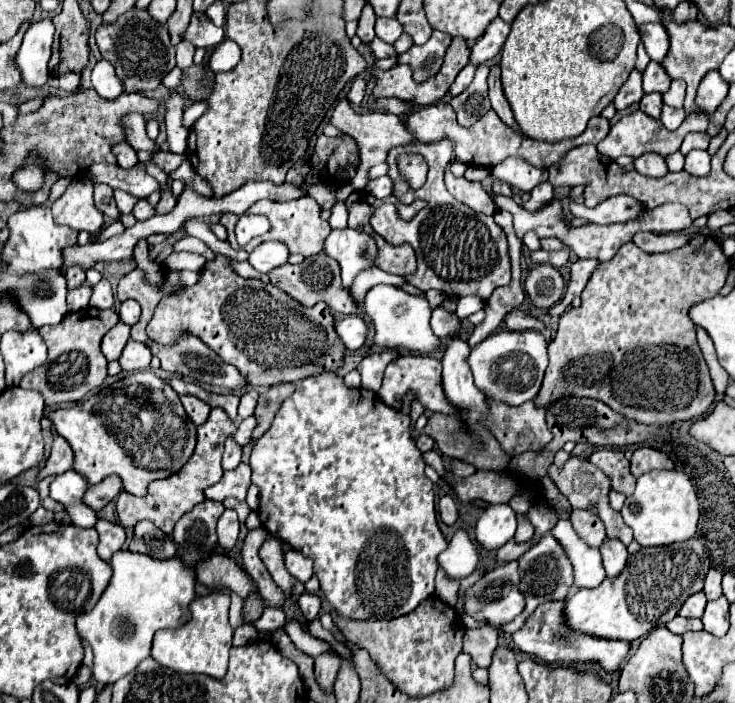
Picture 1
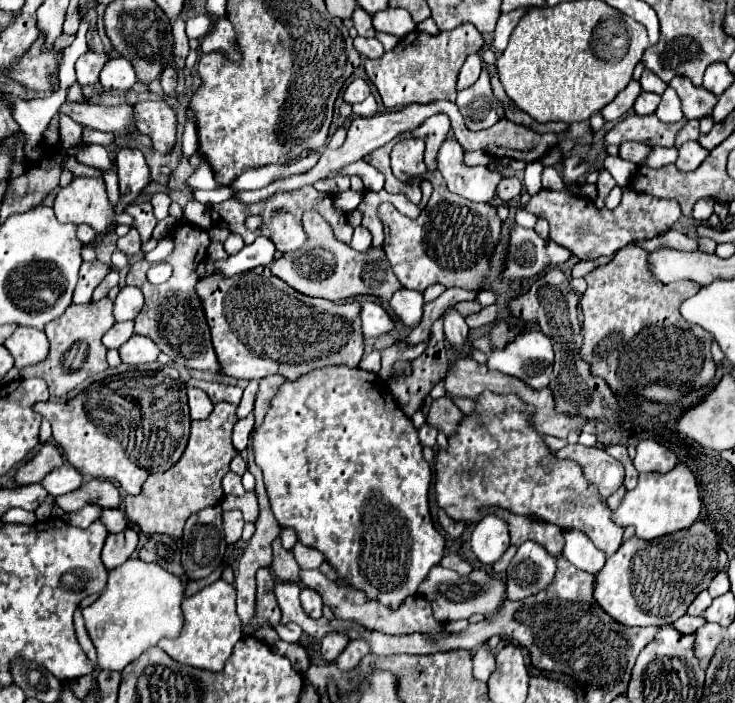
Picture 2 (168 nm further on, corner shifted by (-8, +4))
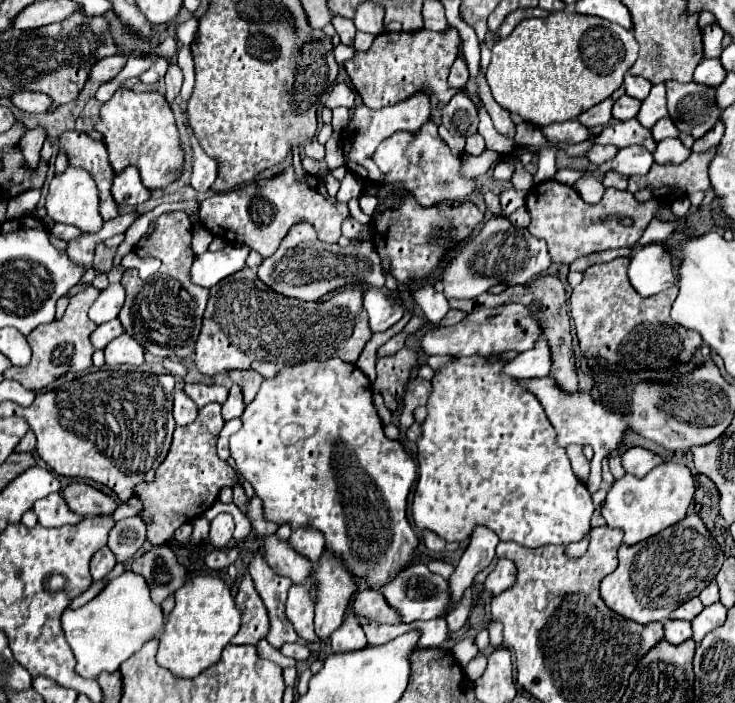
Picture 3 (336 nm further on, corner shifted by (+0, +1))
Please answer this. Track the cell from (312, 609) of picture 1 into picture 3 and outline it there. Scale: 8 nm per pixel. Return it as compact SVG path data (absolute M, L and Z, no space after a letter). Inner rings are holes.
M292 585L288 589L286 617L294 625L300 639L308 643L320 641L320 637L314 633L314 601L310 597L308 585Z

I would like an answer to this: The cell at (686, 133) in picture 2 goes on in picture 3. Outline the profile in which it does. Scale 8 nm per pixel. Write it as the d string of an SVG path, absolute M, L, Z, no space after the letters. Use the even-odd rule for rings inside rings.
M668 117L656 121L656 125L654 125L650 131L652 131L652 137L654 137L656 141L668 139L668 137L678 137L678 135L680 135L680 131L674 127L674 123L672 123Z

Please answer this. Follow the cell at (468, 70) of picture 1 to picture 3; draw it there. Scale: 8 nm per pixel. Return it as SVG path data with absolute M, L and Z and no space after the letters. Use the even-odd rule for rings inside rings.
M458 57L454 63L452 63L452 67L450 67L450 75L448 75L448 85L450 87L464 87L466 85L466 81L468 81L468 67L466 67L466 63L464 63L464 59L462 57Z

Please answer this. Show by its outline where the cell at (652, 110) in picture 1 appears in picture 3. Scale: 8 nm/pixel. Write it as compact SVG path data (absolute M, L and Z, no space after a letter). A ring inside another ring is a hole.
M622 95L612 107L612 117L618 121L628 121L628 119L634 119L638 111L640 111L640 101L628 95Z

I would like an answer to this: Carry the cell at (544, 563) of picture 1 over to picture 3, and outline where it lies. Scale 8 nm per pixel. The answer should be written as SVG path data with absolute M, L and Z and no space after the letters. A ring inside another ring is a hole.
M498 559L494 571L488 575L486 579L486 589L492 593L492 595L498 595L502 591L506 591L508 587L512 587L516 581L516 567L512 561L508 559Z

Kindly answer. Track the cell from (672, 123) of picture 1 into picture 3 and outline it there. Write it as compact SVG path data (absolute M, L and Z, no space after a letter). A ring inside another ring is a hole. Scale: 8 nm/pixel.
M656 83L656 85L652 85L650 95L642 101L642 107L640 107L636 119L638 119L640 125L650 129L662 117L668 117L668 111L666 111L666 87L664 87L664 83Z

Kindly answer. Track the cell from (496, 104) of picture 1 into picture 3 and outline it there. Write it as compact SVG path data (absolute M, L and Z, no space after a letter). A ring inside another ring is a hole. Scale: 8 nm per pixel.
M564 121L564 123L552 123L542 129L544 137L552 143L582 143L590 139L590 129L574 121Z

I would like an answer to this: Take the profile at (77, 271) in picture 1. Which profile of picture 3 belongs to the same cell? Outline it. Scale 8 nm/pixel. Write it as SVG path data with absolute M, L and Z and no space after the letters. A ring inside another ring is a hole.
M126 167L122 173L114 177L112 197L120 205L140 205L148 201L150 191L140 183L140 175L136 167Z

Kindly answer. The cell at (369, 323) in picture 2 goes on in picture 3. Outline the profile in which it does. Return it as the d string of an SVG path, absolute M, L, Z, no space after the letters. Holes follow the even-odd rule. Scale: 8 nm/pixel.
M370 287L366 291L364 309L368 311L370 329L374 333L386 331L404 315L404 303L394 295L388 295L384 289L376 289L376 287Z

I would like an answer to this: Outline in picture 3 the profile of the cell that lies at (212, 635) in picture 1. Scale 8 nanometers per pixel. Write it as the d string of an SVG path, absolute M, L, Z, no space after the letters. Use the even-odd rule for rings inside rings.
M212 575L190 577L188 583L184 583L184 587L174 593L174 599L176 605L164 623L156 661L174 675L196 677L200 671L220 659L222 649L238 633L240 611L234 605L234 597L228 585Z

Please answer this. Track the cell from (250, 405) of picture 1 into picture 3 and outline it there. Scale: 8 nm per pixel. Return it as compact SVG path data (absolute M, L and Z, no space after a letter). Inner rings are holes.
M232 385L230 395L228 395L226 403L222 405L222 417L224 417L224 421L230 421L230 419L240 417L242 411L244 411L244 407L246 407L246 405L244 405L244 401L242 401L242 391L240 391L240 387L238 387L238 385Z

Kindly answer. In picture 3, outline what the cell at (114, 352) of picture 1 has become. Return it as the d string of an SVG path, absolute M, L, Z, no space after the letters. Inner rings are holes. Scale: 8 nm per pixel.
M112 319L112 321L108 321L108 323L98 325L98 327L92 331L90 341L92 341L94 349L104 349L104 347L106 347L106 345L108 345L112 339L120 337L122 333L124 333L122 323L120 323L118 319Z

